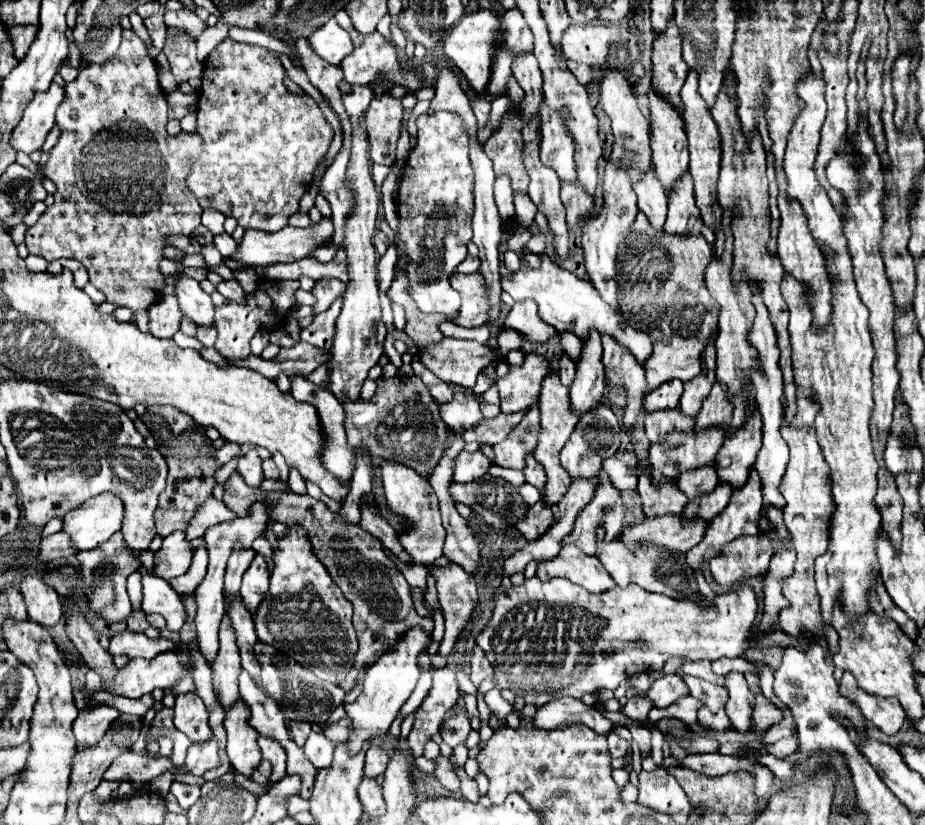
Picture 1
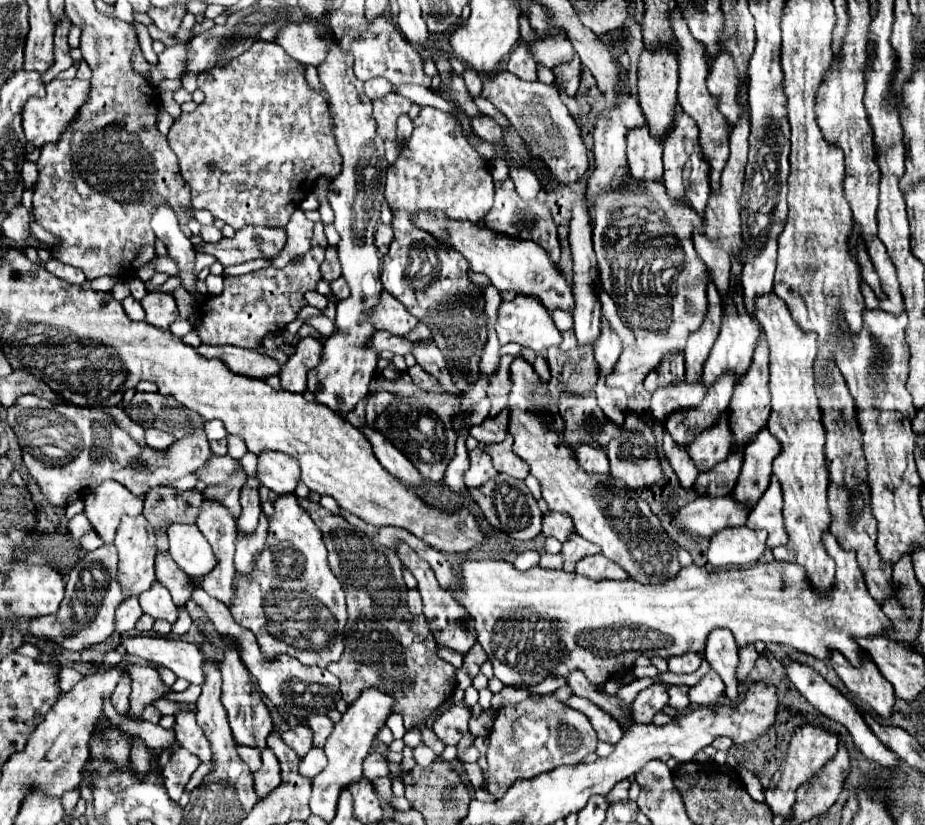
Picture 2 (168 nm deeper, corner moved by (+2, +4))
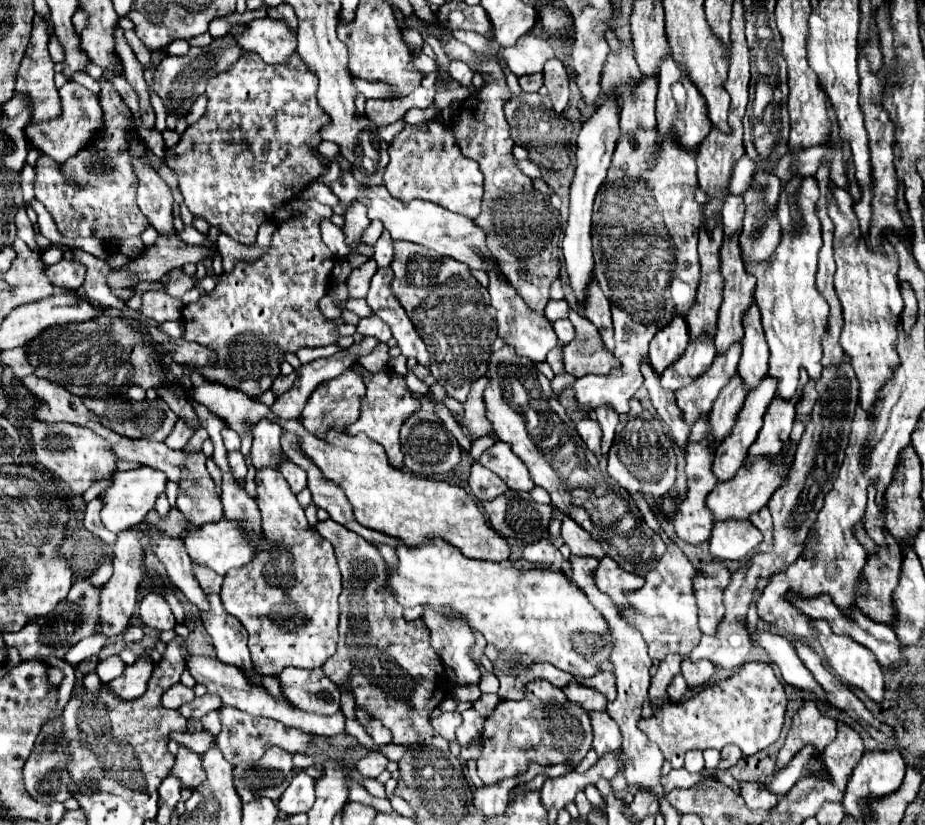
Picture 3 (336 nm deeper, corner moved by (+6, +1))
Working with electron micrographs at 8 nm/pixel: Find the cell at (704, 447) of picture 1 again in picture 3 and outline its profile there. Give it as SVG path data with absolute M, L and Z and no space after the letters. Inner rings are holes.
M734 345L730 353L724 353L722 357L714 359L714 365L694 381L694 385L686 385L686 389L678 389L676 393L676 407L682 413L682 419L692 425L706 413L710 413L718 393L724 385L730 383L730 379L736 373L738 359L740 359L740 345Z

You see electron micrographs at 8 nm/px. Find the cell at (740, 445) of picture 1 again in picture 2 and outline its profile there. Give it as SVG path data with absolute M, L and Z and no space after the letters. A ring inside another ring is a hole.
M758 342L756 352L754 352L754 362L750 364L750 370L738 378L734 386L734 396L730 400L730 426L734 434L734 448L738 448L742 442L752 440L768 422L770 414L770 390L768 390L768 346L766 342Z

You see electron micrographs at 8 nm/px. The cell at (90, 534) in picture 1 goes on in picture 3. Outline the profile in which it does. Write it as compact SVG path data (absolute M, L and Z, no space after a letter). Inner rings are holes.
M140 467L136 471L114 473L110 485L98 495L98 499L102 501L100 519L102 519L104 527L112 533L118 533L122 529L138 525L142 521L142 517L154 507L154 501L156 501L158 493L164 491L166 481L168 479L162 471L156 471L156 469L150 469L150 467Z

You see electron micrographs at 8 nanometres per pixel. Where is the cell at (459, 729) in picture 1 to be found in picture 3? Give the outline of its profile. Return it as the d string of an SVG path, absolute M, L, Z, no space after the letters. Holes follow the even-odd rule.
M442 713L438 719L432 719L432 727L438 735L442 735L446 741L456 739L456 729L462 725L460 713Z

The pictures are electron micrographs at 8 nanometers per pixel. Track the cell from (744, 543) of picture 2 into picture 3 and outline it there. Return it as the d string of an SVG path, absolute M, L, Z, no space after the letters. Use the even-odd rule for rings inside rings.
M716 521L710 555L716 561L742 561L762 543L762 533L750 521Z

